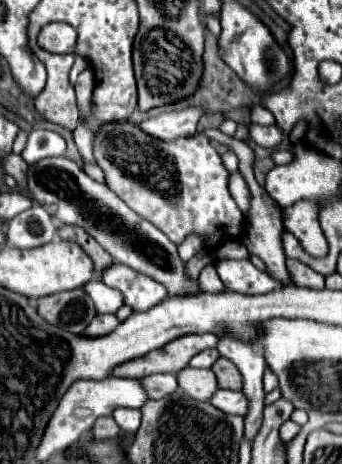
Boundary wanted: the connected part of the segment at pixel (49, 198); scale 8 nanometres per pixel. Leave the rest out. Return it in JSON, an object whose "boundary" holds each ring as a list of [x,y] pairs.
{"boundary":[[[64,156],[44,158],[30,166],[28,186],[36,202],[44,208],[52,208],[52,214],[60,224],[84,228],[88,236],[92,236],[116,262],[126,264],[136,272],[164,284],[170,296],[182,292],[198,292],[196,282],[186,278],[184,264],[180,262],[176,246],[172,246],[168,236],[160,232],[154,224],[140,218],[134,210],[130,210],[106,184],[100,184],[86,176],[76,162]]]}

